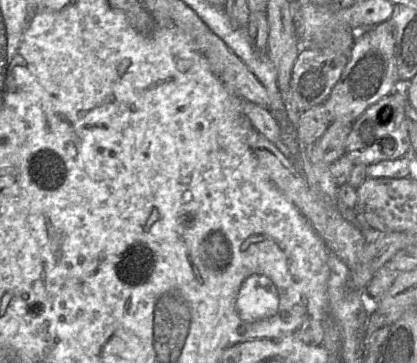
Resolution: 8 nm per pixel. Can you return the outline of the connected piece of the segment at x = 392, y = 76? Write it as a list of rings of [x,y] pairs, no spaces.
[[[390,20],[358,31],[351,57],[331,93],[324,101],[329,118],[354,122],[370,105],[391,93],[399,77],[395,58],[395,35]]]

